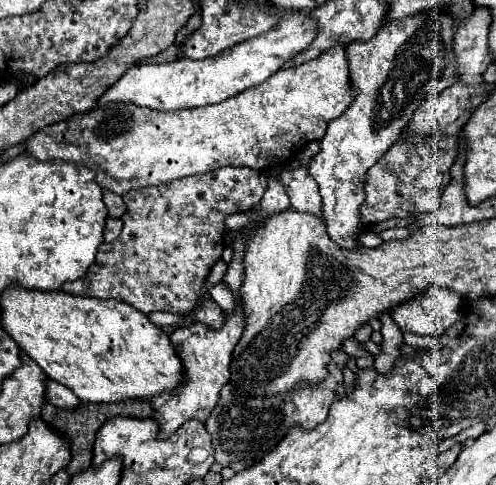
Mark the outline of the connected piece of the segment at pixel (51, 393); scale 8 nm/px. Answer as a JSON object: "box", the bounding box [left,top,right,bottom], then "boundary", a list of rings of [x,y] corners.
{"box":[47,381,81,409],"boundary":[[[47,381],[47,399],[49,403],[53,403],[55,407],[61,409],[75,409],[81,405],[81,401],[61,383],[57,381]]]}

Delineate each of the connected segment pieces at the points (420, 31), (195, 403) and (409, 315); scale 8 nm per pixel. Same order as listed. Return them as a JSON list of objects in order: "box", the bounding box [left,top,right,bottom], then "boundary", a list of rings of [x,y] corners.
[{"box":[307,9,455,249],"boundary":[[[431,9],[429,13],[385,25],[385,29],[379,29],[369,41],[349,45],[349,79],[355,99],[341,117],[329,123],[325,137],[319,141],[319,153],[313,155],[307,165],[309,175],[319,185],[327,233],[337,245],[345,249],[357,247],[369,167],[401,137],[403,125],[429,93],[455,83],[455,27],[453,17],[433,13]]]},{"box":[151,305,243,437],"boundary":[[[239,305],[231,315],[225,317],[225,327],[219,331],[213,331],[205,327],[203,323],[195,323],[189,327],[175,329],[171,335],[171,341],[175,343],[175,349],[179,351],[179,357],[185,363],[187,381],[181,385],[181,391],[177,389],[175,395],[157,395],[151,399],[153,403],[153,419],[159,423],[159,437],[169,437],[175,431],[175,425],[183,425],[189,419],[197,419],[205,423],[213,411],[213,407],[219,403],[219,391],[229,379],[229,361],[233,347],[237,345],[243,329],[243,317]]]},{"box":[391,287,461,337],"boundary":[[[431,287],[425,295],[393,309],[391,319],[403,333],[437,337],[459,321],[459,305],[461,297],[457,297],[457,293],[443,287]]]}]

